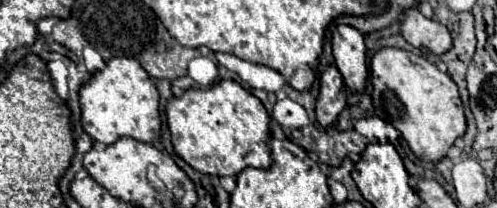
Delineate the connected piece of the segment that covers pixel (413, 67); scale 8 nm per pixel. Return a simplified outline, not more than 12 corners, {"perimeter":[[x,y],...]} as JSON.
{"perimeter":[[371,57],[375,115],[423,163],[465,133],[453,79],[429,59]]}

